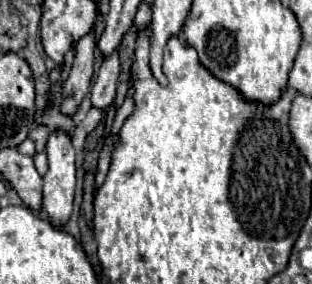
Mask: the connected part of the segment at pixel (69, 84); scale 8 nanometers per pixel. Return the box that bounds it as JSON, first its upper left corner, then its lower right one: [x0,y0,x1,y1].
[60,33,96,115]

